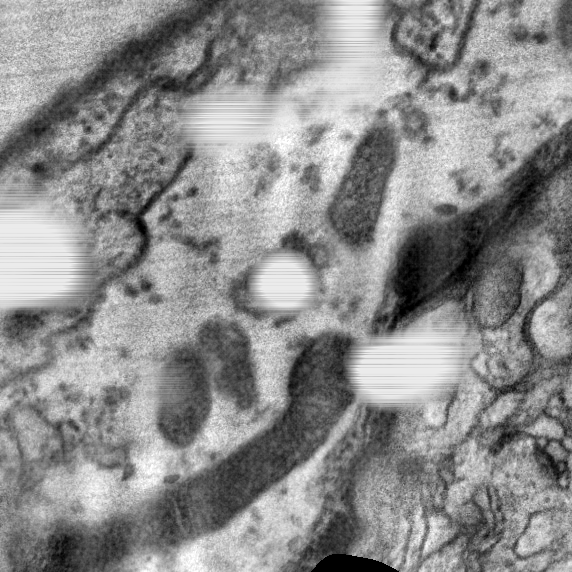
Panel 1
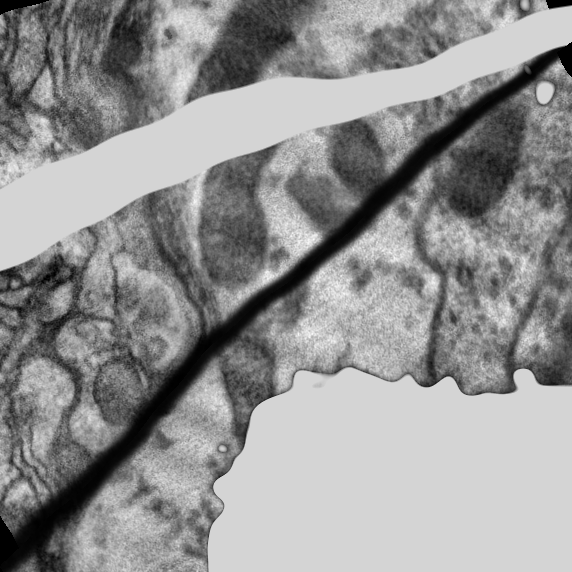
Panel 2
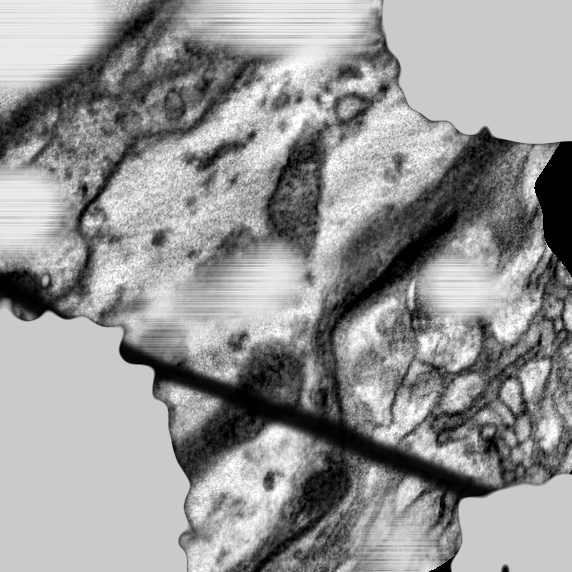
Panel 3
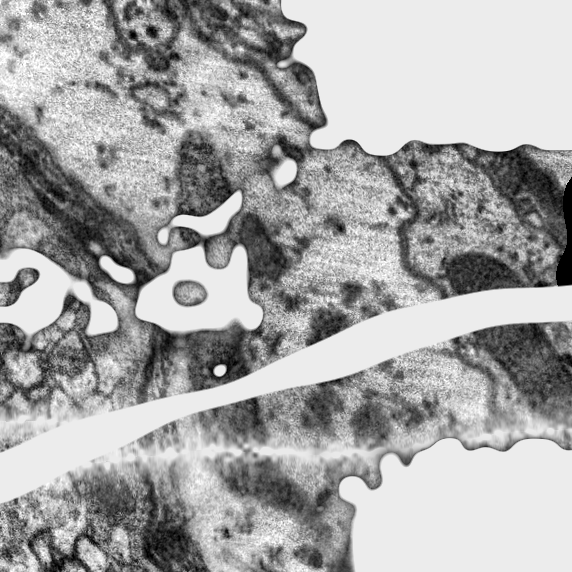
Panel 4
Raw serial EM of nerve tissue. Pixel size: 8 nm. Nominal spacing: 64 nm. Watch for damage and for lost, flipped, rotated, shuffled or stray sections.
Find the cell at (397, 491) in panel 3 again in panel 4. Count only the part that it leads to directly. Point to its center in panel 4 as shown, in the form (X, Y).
(94, 559)

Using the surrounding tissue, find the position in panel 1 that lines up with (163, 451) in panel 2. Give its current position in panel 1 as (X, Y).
(465, 167)

